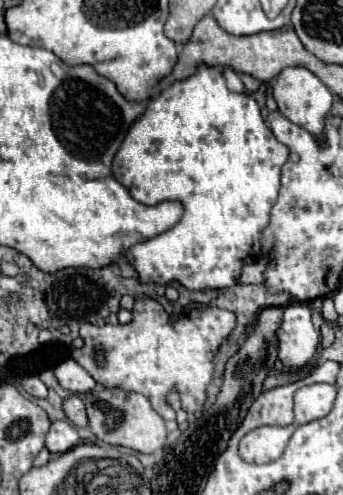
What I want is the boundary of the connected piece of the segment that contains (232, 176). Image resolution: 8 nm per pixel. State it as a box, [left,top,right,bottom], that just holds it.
[111,65,289,291]

